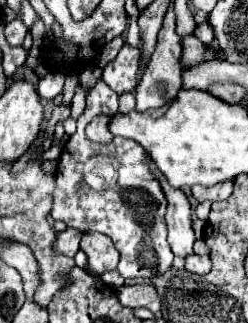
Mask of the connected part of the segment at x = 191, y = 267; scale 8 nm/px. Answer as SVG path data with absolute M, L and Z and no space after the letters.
M188 255L184 269L190 271L190 273L196 273L196 275L206 275L206 273L212 269L212 261L210 261L210 257Z

